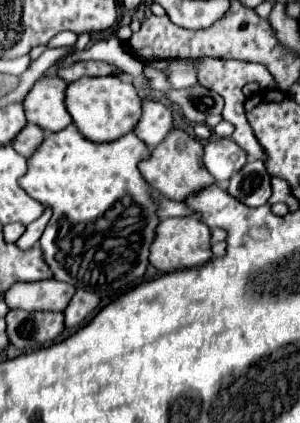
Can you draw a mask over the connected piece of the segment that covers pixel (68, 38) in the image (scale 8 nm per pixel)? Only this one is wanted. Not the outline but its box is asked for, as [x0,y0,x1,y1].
[48,31,78,47]

